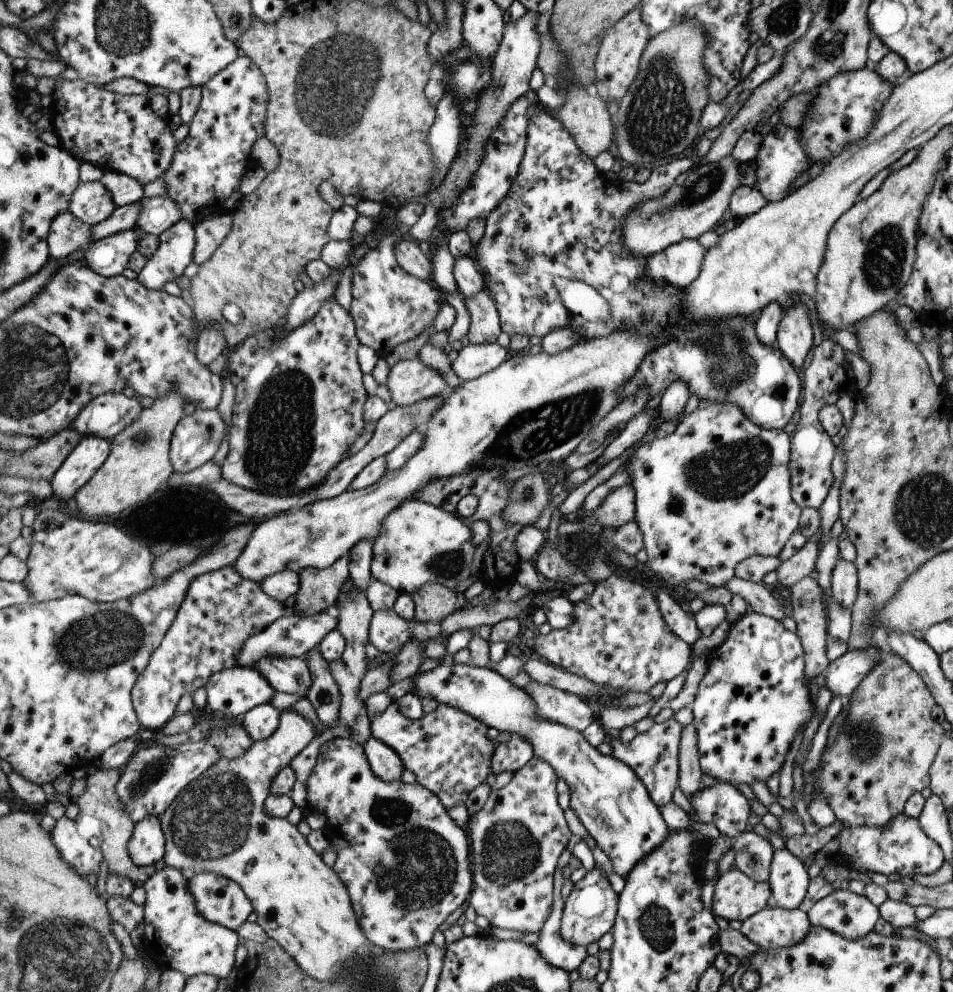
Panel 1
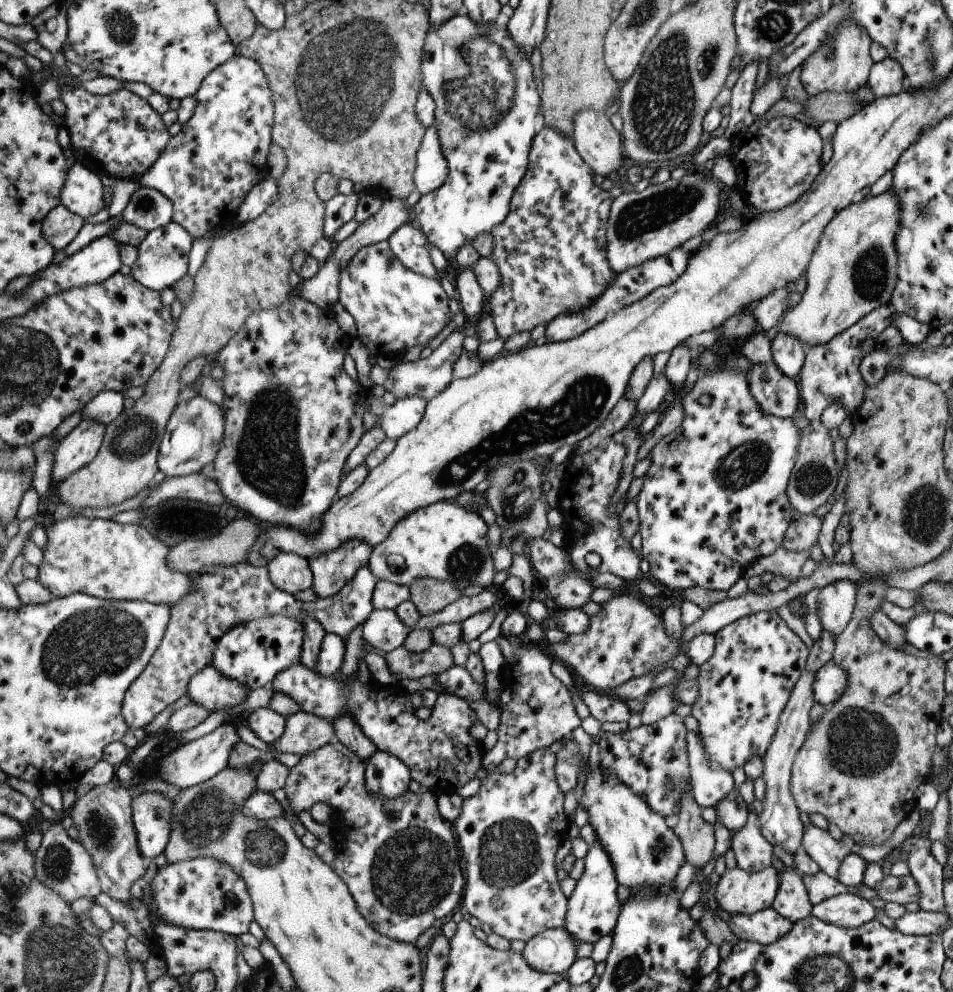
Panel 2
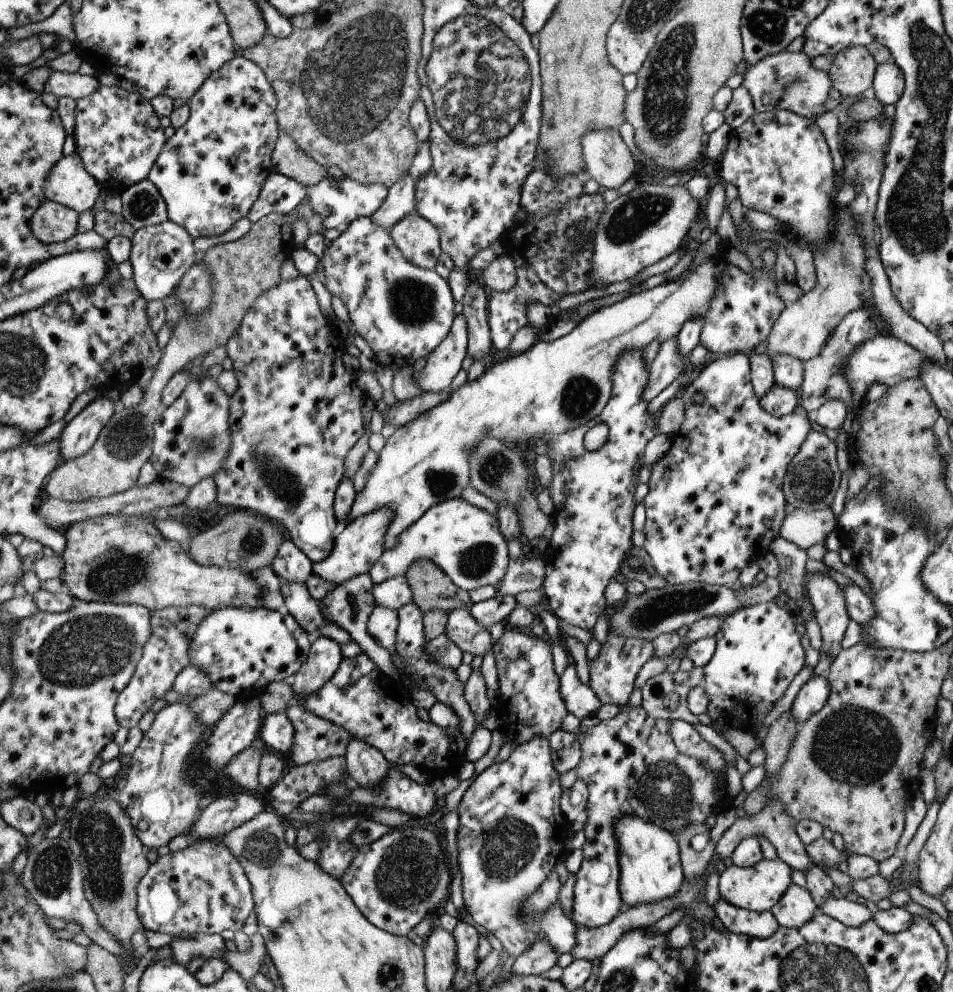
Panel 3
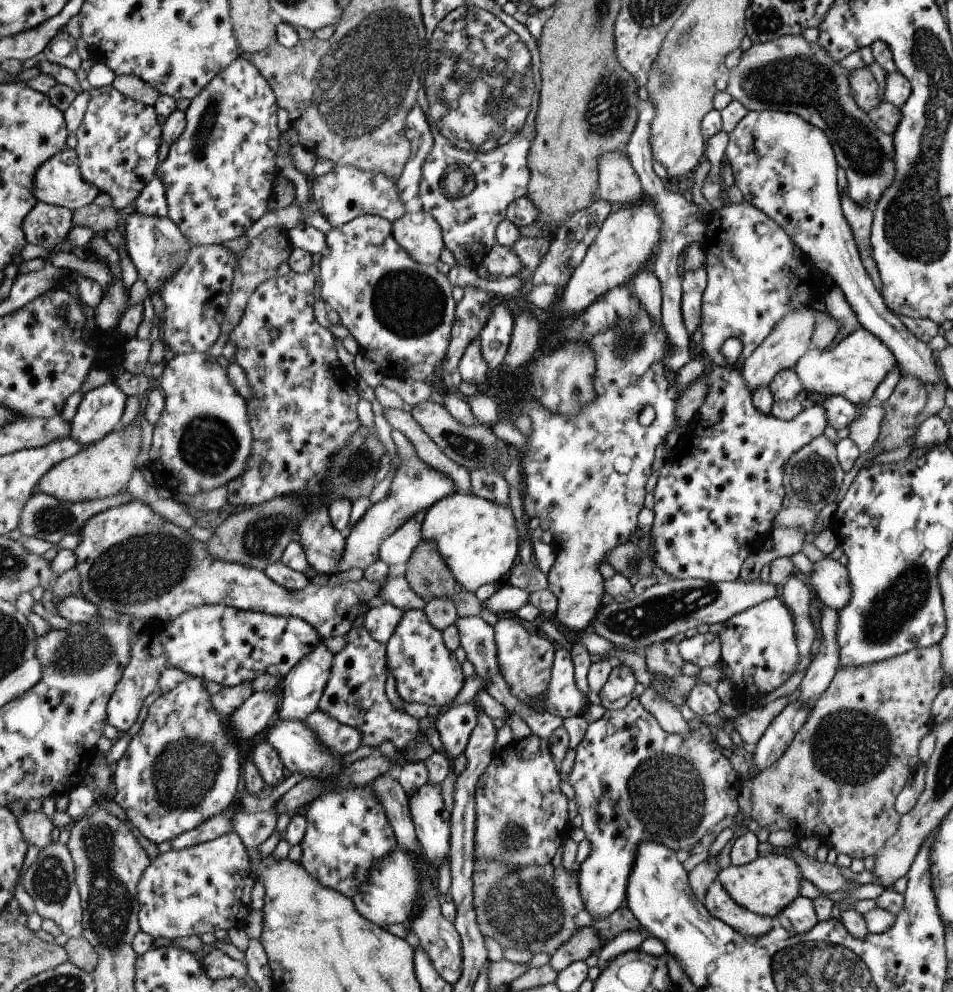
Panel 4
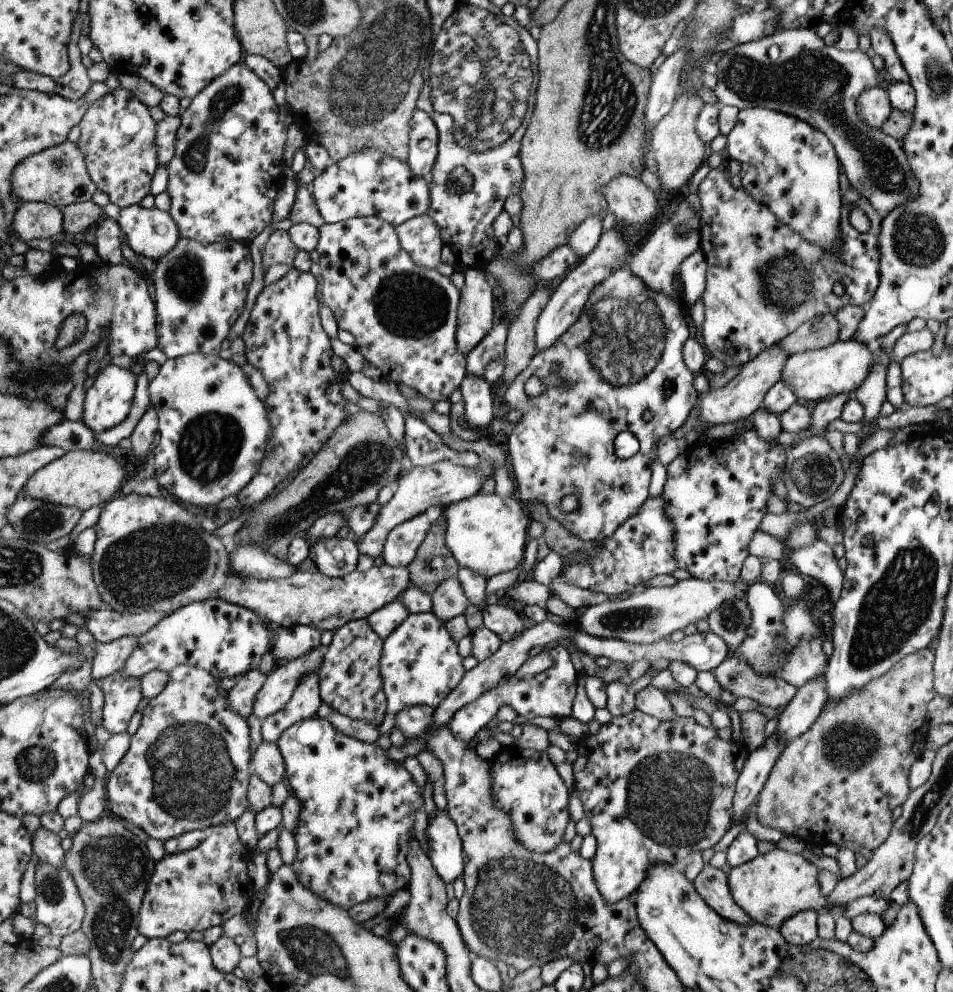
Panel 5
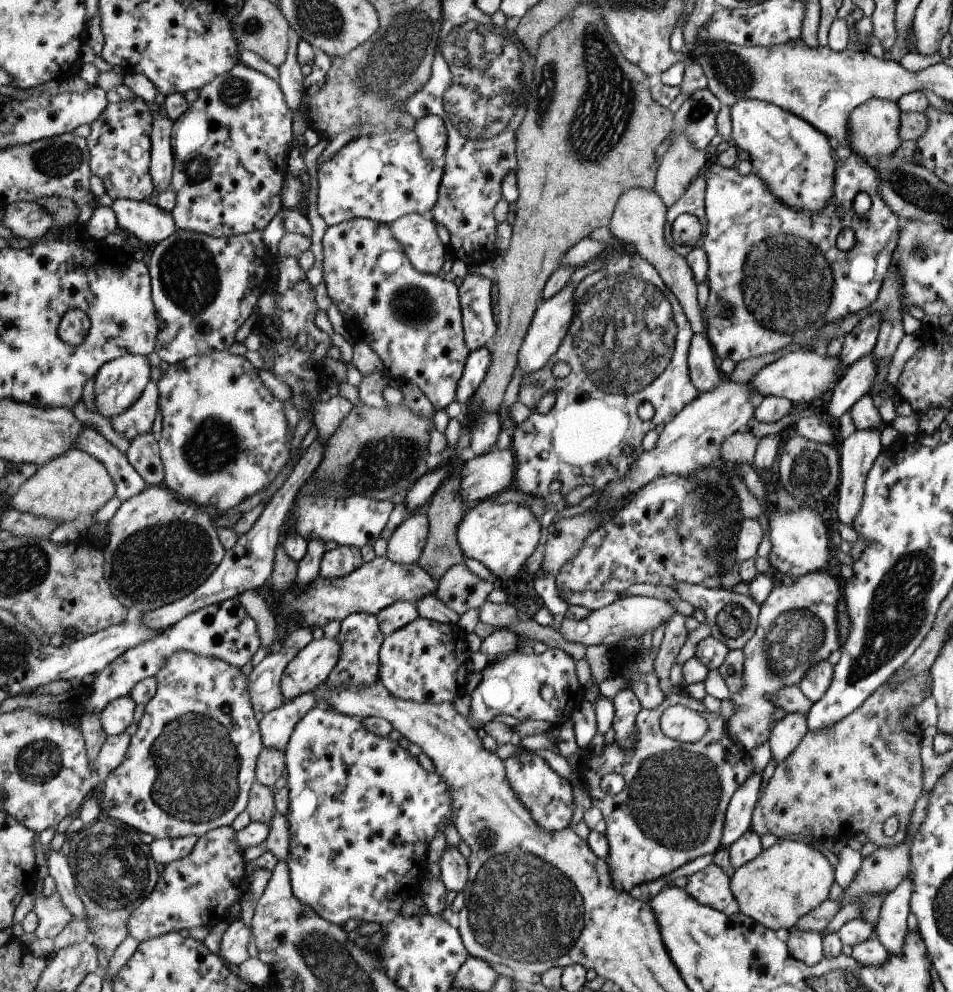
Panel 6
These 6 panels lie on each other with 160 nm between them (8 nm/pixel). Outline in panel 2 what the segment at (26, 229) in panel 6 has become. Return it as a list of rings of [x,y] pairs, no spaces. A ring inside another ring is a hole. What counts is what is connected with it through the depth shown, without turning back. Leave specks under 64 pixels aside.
[[[58,204],[43,221],[43,232],[55,250],[66,249],[82,232],[85,219],[75,214],[70,207]]]

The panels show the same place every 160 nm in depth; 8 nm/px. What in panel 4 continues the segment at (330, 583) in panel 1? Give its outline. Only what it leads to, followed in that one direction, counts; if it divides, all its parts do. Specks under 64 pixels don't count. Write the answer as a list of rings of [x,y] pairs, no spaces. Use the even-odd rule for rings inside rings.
[[[392,429],[390,437],[398,456],[398,466],[395,467],[391,484],[385,496],[378,502],[370,504],[364,515],[350,526],[348,535],[345,537],[346,544],[342,558],[338,562],[337,573],[353,568],[363,571],[366,566],[378,559],[380,544],[408,518],[419,511],[427,510],[434,502],[454,492],[451,479],[428,467],[416,455],[411,443],[399,430]]]

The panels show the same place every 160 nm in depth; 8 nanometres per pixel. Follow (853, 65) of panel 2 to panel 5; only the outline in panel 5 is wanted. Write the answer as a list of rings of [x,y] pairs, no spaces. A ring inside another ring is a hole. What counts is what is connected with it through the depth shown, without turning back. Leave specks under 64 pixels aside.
[[[879,87],[869,88],[859,94],[855,106],[856,118],[863,120],[865,126],[880,131],[891,110],[886,90]]]

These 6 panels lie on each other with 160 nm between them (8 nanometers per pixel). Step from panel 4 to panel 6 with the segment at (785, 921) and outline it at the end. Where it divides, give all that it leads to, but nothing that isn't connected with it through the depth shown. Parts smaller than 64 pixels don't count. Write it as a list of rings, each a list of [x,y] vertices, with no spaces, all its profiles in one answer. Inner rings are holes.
[[[788,929],[785,942],[788,953],[807,966],[814,965],[824,956],[821,946],[821,934],[817,931],[800,931]]]

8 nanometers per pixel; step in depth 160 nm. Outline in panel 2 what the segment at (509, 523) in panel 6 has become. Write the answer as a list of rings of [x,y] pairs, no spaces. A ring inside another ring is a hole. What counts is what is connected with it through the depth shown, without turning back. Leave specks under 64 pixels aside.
[[[437,501],[398,520],[386,538],[372,548],[367,565],[376,580],[406,587],[413,579],[427,578],[450,582],[460,591],[473,585],[485,588],[492,584],[496,572],[485,540],[487,527],[478,512]]]

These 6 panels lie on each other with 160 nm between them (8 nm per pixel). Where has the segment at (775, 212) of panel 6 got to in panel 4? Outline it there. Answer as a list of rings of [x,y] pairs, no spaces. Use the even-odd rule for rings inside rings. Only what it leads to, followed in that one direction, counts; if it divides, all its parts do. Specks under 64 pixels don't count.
[[[724,198],[724,206],[720,210],[713,210],[703,221],[706,226],[702,239],[699,241],[706,262],[706,285],[700,300],[700,321],[698,324],[701,330],[701,341],[699,348],[706,352],[712,360],[713,365],[723,365],[725,357],[721,355],[719,347],[727,338],[737,338],[741,342],[741,352],[735,364],[738,369],[742,362],[761,344],[761,341],[771,332],[775,323],[780,321],[787,313],[796,311],[803,307],[810,307],[816,296],[825,296],[832,284],[824,280],[822,273],[803,254],[792,240],[785,234],[785,231],[775,224],[766,214],[743,201],[740,204],[730,204]]]

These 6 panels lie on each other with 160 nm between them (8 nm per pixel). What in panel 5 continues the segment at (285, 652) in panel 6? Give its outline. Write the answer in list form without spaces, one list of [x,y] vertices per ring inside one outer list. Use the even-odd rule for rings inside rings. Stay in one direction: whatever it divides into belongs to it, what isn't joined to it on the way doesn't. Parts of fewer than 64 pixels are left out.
[[[257,667],[251,673],[236,678],[235,686],[230,690],[230,704],[233,710],[249,718],[255,708],[257,696],[261,694],[261,688],[267,684],[269,674],[263,674]]]

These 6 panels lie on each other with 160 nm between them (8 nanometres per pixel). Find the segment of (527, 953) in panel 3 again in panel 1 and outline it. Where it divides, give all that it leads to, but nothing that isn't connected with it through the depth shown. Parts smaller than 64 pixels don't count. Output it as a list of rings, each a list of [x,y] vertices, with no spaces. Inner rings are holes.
[[[565,849],[557,858],[552,876],[552,903],[543,926],[539,930],[537,943],[533,946],[536,951],[548,962],[549,965],[560,968],[566,973],[578,970],[578,966],[587,956],[587,950],[581,945],[569,944],[559,936],[560,916],[564,905],[559,889],[564,882],[561,869],[568,863],[571,853]]]

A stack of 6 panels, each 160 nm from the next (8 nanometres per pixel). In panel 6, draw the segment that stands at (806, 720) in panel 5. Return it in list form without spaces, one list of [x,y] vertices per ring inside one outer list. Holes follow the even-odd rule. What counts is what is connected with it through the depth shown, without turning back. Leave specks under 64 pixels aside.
[[[792,712],[778,720],[768,736],[770,756],[777,764],[781,762],[798,744],[808,731],[806,714]]]

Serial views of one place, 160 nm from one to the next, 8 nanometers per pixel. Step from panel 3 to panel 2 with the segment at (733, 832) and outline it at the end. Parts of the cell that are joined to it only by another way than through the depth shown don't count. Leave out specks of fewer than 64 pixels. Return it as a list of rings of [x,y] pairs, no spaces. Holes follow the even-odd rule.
[[[803,669],[791,689],[789,698],[779,715],[776,730],[772,734],[761,760],[765,796],[761,801],[762,808],[761,813],[757,817],[757,824],[763,838],[771,846],[780,846],[791,855],[798,849],[798,846],[801,845],[800,842],[804,829],[799,821],[799,810],[795,806],[790,793],[790,768],[808,732],[809,708],[813,706],[814,702],[812,689],[813,681],[814,672],[809,669]]]

